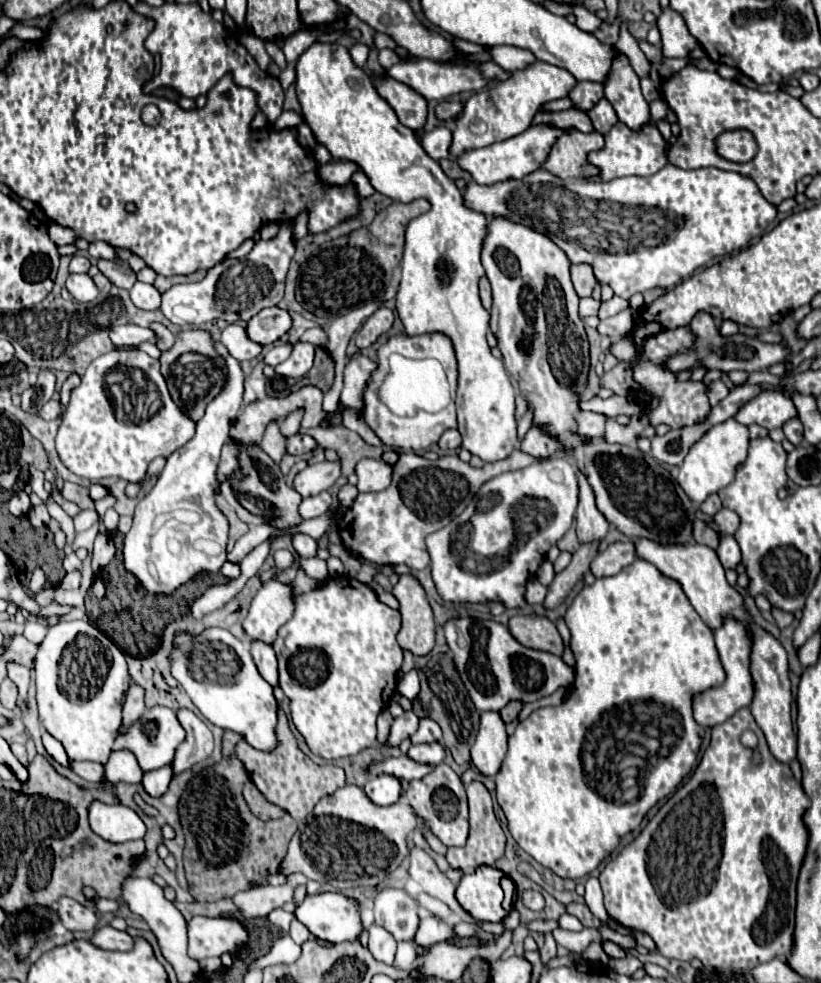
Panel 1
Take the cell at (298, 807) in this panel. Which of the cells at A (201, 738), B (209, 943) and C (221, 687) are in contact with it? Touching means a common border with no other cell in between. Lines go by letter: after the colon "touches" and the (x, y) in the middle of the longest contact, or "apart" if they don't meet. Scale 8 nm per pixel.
A: apart
B: apart
C: touches (275, 737)

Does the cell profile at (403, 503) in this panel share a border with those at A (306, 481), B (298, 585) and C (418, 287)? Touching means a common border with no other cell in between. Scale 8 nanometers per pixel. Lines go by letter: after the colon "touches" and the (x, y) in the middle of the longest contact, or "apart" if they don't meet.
A: apart
B: apart
C: touches (503, 458)

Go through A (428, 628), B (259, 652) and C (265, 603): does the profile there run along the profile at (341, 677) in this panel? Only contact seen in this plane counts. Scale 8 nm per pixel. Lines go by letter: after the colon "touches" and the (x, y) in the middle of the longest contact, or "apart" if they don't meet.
A: touches (399, 630)
B: touches (277, 663)
C: touches (286, 621)

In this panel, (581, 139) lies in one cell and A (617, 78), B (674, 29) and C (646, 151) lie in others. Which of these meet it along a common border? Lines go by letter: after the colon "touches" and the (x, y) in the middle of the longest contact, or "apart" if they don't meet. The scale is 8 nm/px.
A: apart
B: apart
C: touches (591, 164)

